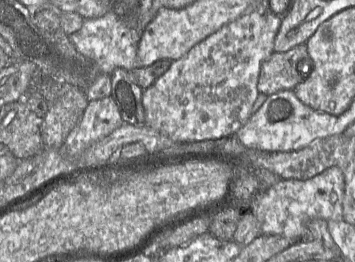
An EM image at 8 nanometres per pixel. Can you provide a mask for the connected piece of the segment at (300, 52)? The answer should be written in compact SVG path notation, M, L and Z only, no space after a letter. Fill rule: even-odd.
M305 44L286 52L274 52L261 65L257 88L270 96L277 92L293 90L306 79L313 68Z

